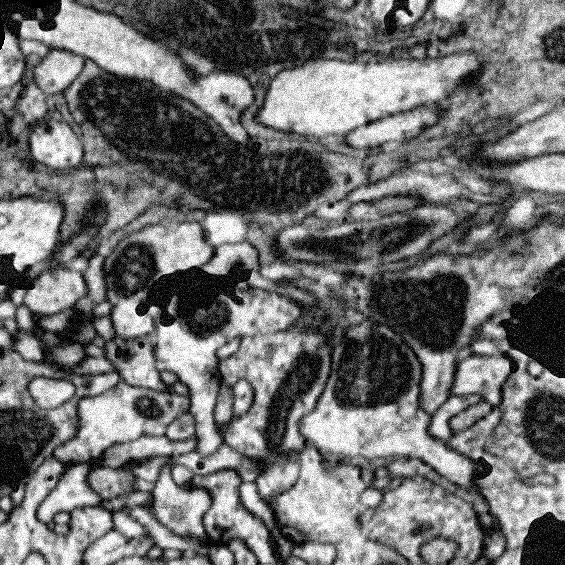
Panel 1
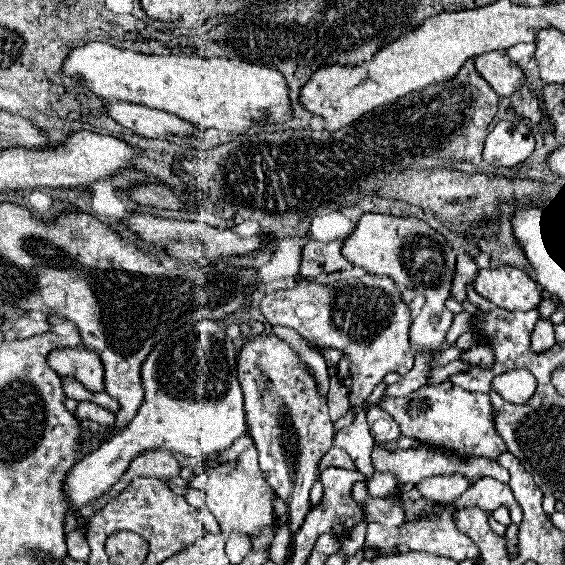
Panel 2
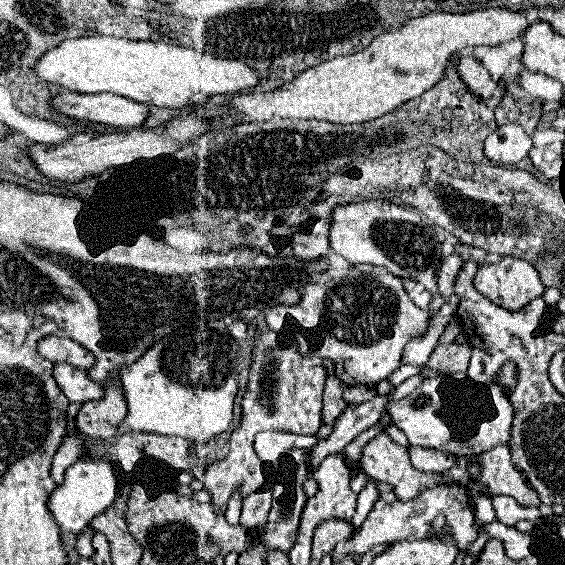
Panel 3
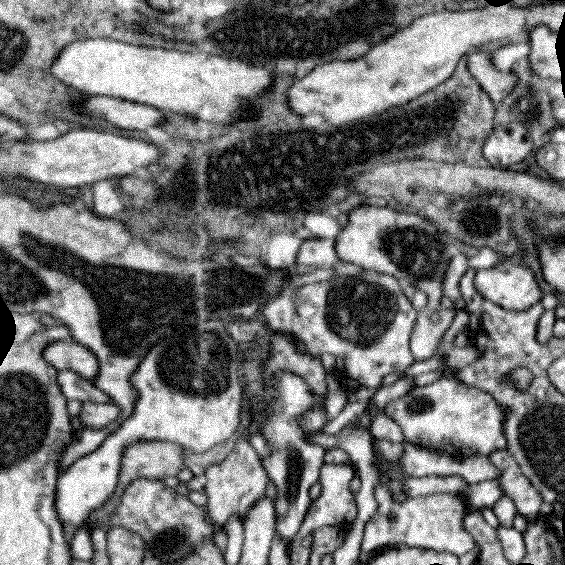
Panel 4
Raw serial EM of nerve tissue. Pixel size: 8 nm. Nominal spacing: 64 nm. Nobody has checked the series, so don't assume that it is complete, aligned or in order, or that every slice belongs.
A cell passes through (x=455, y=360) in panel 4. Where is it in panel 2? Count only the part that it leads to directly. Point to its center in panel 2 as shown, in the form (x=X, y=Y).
(x=481, y=354)

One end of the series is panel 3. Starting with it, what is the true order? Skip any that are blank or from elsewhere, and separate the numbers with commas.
3, 4, 2, 1

